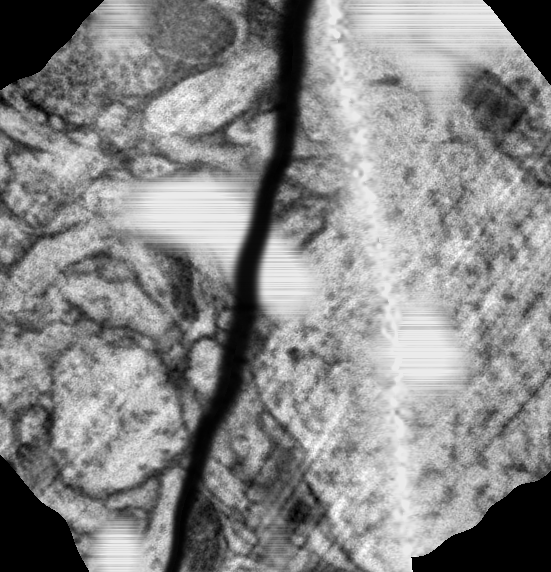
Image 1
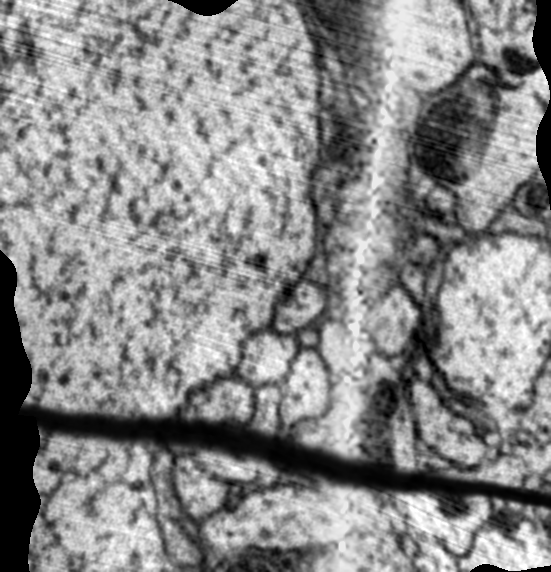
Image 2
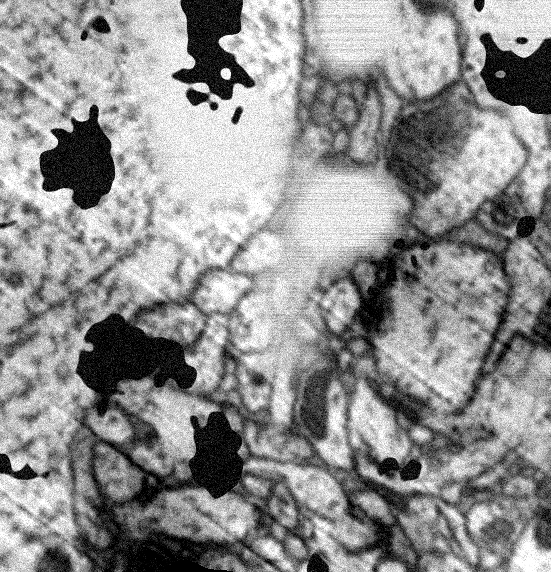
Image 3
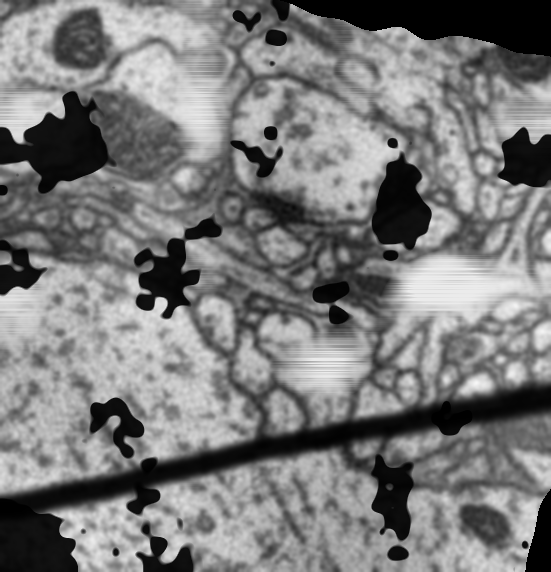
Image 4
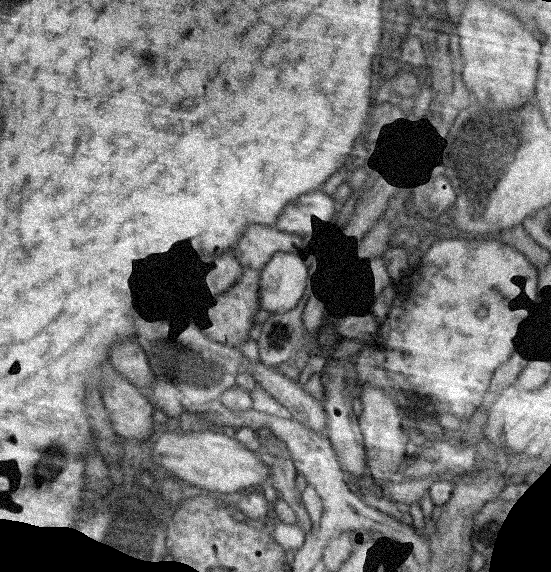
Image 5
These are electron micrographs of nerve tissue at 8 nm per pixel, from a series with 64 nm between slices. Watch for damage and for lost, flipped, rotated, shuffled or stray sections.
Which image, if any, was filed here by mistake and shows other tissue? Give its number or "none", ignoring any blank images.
none

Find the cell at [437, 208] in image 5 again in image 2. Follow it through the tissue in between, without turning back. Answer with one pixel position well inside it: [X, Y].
[440, 201]

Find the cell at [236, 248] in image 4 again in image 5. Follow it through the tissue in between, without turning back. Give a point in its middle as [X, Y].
[377, 241]

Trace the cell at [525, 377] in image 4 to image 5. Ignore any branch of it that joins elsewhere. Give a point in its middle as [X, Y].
[255, 506]

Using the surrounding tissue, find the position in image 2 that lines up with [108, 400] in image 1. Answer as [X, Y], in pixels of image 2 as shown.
[496, 337]

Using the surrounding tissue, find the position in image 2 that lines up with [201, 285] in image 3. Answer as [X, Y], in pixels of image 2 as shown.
[249, 355]

